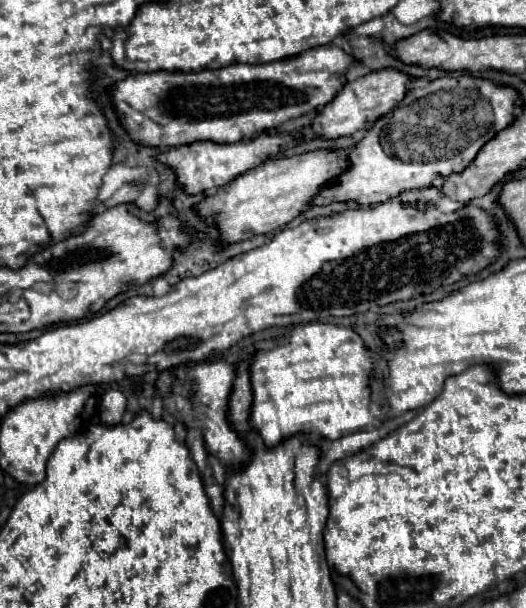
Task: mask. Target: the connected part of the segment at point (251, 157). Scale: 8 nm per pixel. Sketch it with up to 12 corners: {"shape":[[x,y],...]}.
{"shape":[[260,134],[236,144],[194,142],[156,160],[194,196],[228,184],[292,146]]}

